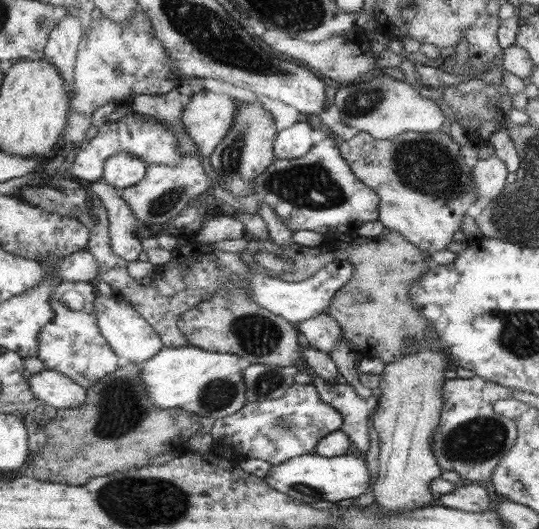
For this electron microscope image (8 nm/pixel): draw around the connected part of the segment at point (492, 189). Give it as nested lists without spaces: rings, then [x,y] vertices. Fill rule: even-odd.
[[[497,154],[487,159],[477,160],[473,164],[475,191],[479,198],[490,198],[491,201],[499,198],[507,185],[507,176],[509,176],[507,164]]]

